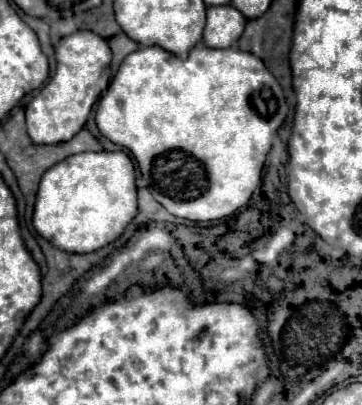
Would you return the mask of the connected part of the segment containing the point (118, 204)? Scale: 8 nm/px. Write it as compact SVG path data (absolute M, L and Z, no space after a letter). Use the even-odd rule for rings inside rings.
M123 151L77 153L45 171L33 213L35 231L69 253L89 253L113 243L137 213L135 167Z

